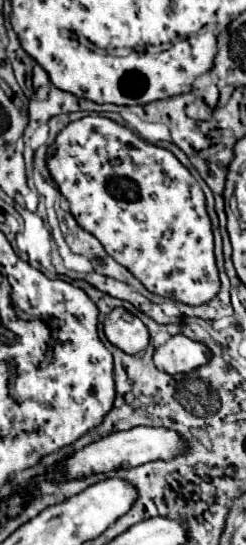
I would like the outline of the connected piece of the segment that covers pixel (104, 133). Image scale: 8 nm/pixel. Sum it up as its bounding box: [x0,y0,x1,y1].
[47,116,219,306]

